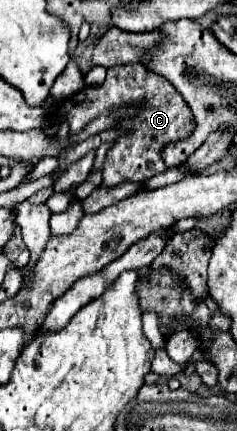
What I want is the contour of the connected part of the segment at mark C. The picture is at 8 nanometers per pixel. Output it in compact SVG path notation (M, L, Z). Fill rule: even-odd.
M143 63L115 65L107 69L105 83L99 87L85 87L77 97L63 99L53 105L47 113L49 123L67 123L69 135L79 135L91 121L101 113L119 113L127 107L135 107L135 115L123 115L117 119L113 129L125 129L127 133L117 137L109 147L103 165L103 185L117 187L125 181L145 181L157 173L167 171L163 161L163 149L171 143L187 139L195 131L195 117L189 111L189 105L177 93L177 89L161 75L149 73Z

